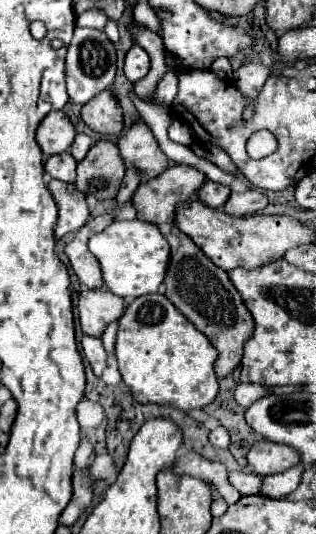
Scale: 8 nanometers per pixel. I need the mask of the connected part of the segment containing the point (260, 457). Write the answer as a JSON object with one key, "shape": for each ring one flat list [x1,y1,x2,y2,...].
{"shape":[[269,440,257,442,249,450,247,460,259,476,279,474,279,472,285,472,285,470,299,464,299,456,295,454,295,450,291,450,291,446,275,444,275,442,269,442]]}

